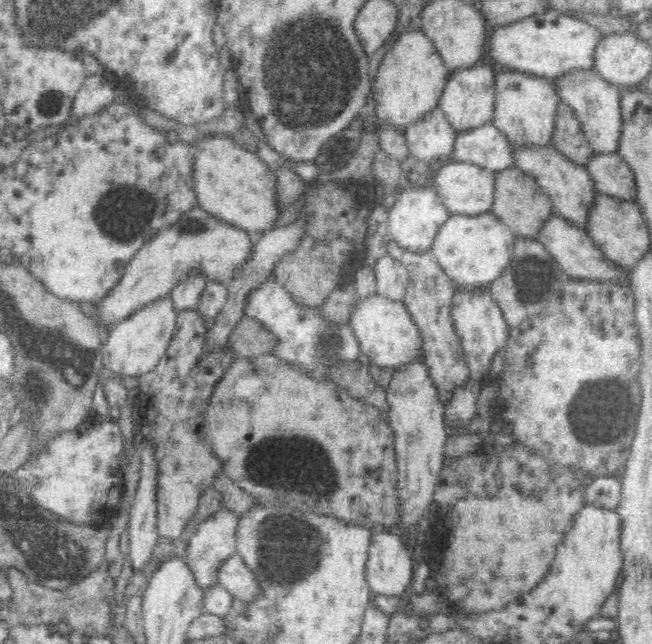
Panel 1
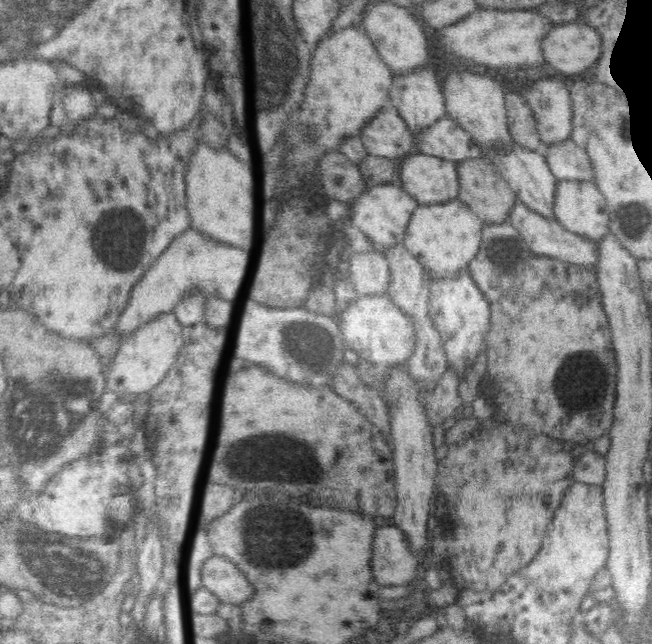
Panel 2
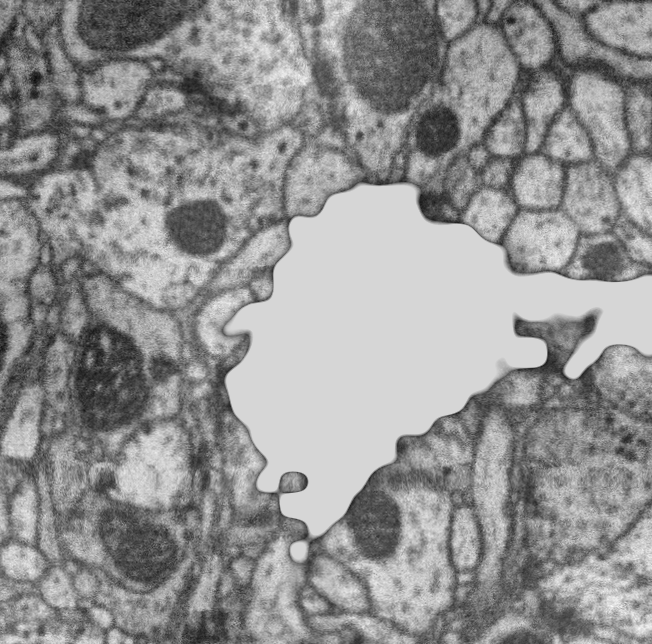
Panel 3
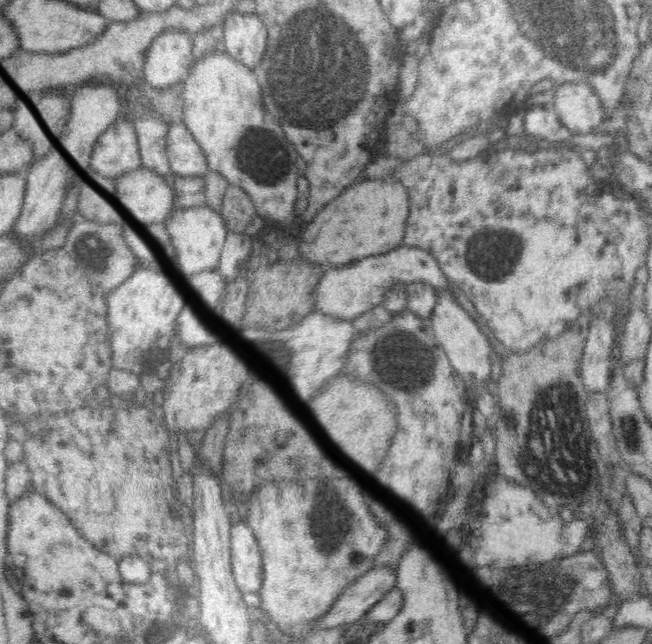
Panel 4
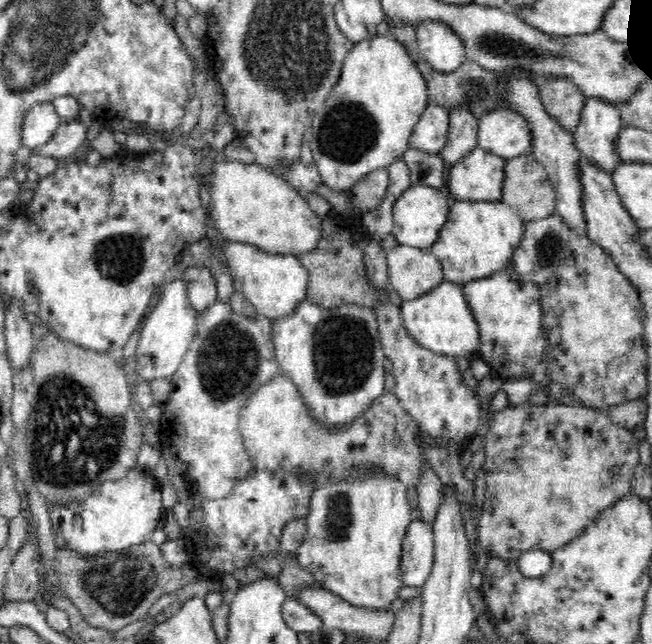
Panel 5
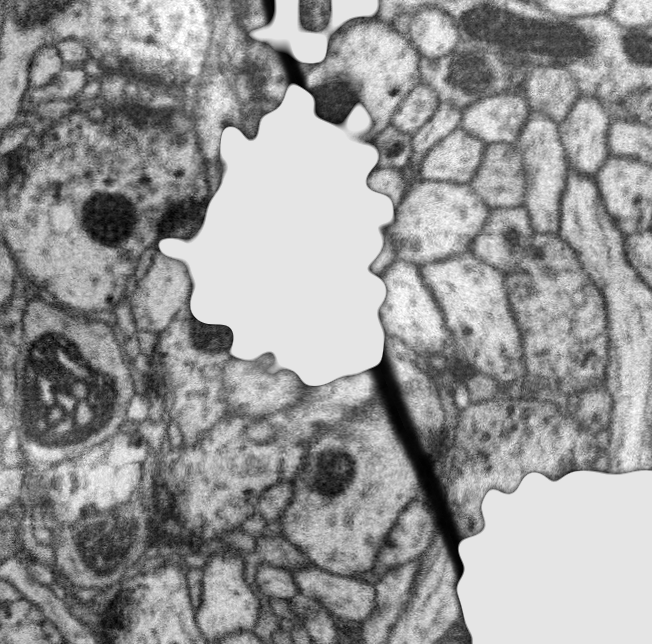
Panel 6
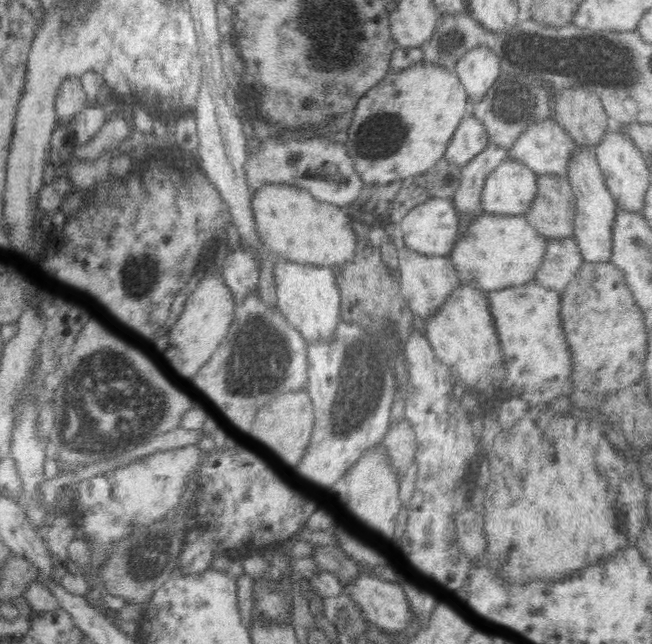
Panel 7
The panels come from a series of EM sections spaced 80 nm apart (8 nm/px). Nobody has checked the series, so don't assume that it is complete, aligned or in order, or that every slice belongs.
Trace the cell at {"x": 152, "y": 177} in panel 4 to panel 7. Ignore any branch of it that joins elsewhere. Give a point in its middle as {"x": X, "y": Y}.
{"x": 510, "y": 188}

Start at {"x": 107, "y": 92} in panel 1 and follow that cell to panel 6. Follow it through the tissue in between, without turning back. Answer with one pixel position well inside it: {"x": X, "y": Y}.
{"x": 68, "y": 84}

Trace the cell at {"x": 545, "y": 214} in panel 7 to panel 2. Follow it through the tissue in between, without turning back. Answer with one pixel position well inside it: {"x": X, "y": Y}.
{"x": 484, "y": 191}

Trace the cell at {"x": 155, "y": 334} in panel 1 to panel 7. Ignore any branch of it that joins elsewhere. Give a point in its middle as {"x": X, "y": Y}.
{"x": 200, "y": 331}

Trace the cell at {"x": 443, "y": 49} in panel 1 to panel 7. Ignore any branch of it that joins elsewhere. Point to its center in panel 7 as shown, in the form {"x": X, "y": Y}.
{"x": 479, "y": 70}

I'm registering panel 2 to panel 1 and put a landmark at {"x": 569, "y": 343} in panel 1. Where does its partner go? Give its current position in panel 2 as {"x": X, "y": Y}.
{"x": 542, "y": 319}

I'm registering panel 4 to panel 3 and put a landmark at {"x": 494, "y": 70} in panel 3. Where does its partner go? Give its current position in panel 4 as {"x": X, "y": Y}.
{"x": 204, "y": 93}

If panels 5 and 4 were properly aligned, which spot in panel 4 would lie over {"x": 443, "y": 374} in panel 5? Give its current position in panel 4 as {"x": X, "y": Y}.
{"x": 201, "y": 366}

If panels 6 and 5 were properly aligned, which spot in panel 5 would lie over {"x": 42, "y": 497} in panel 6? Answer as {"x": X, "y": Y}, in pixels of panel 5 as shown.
{"x": 55, "y": 539}

